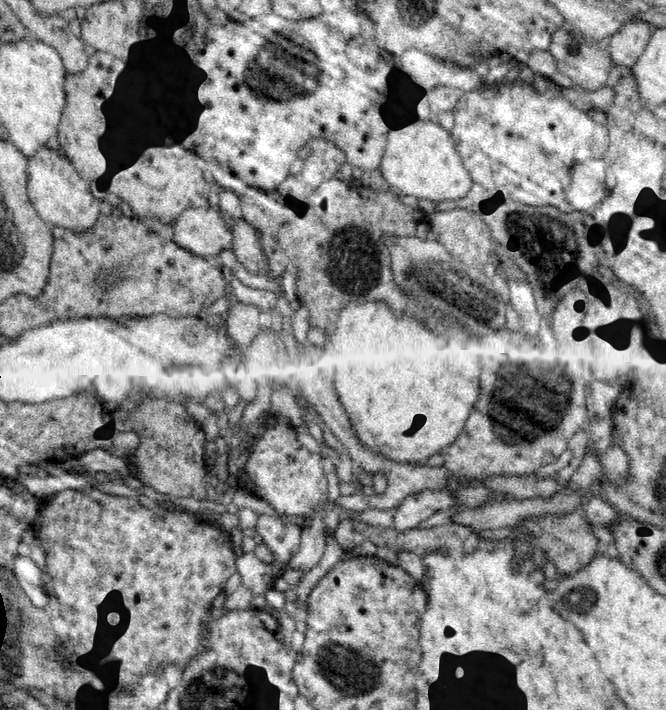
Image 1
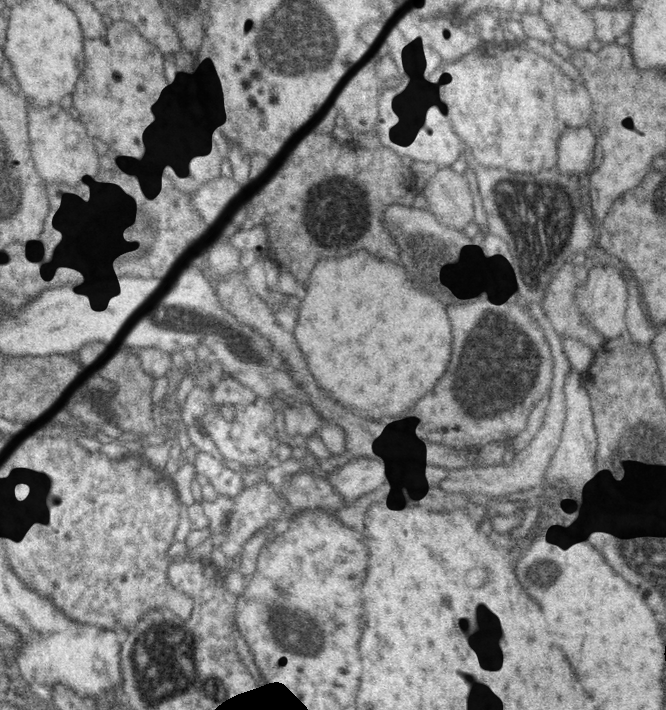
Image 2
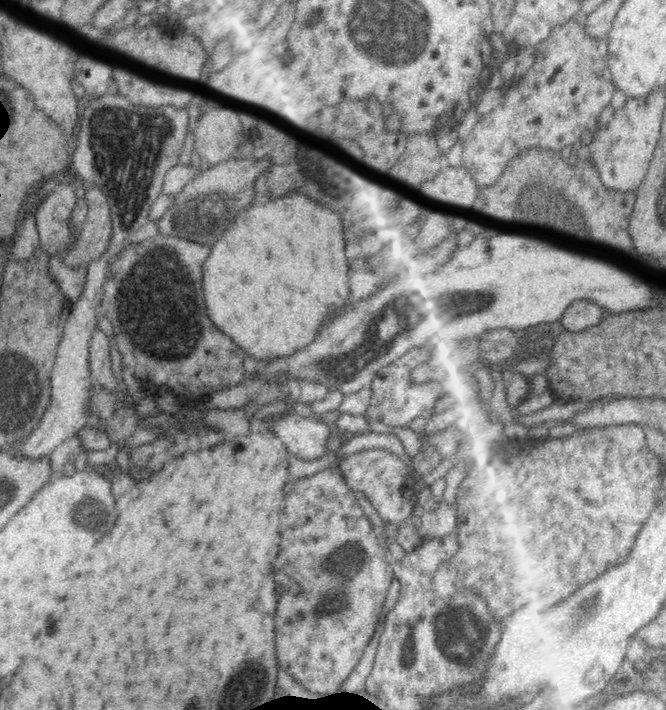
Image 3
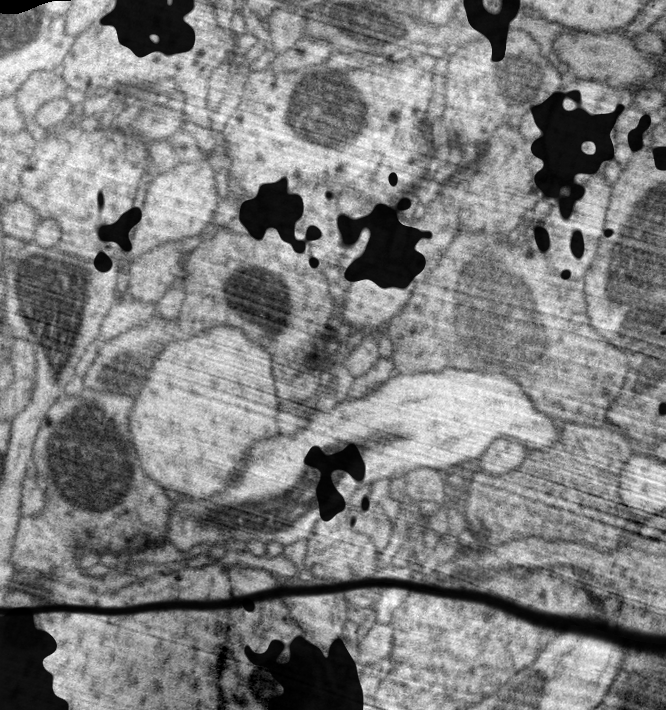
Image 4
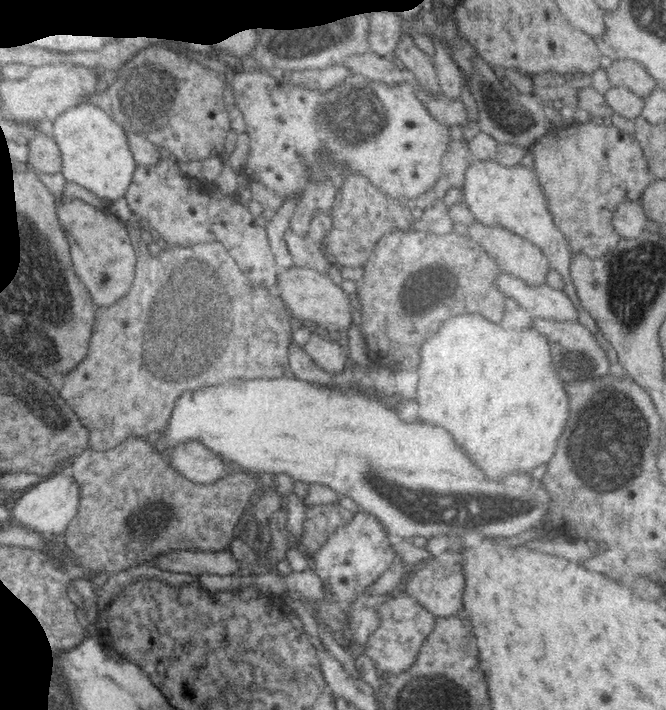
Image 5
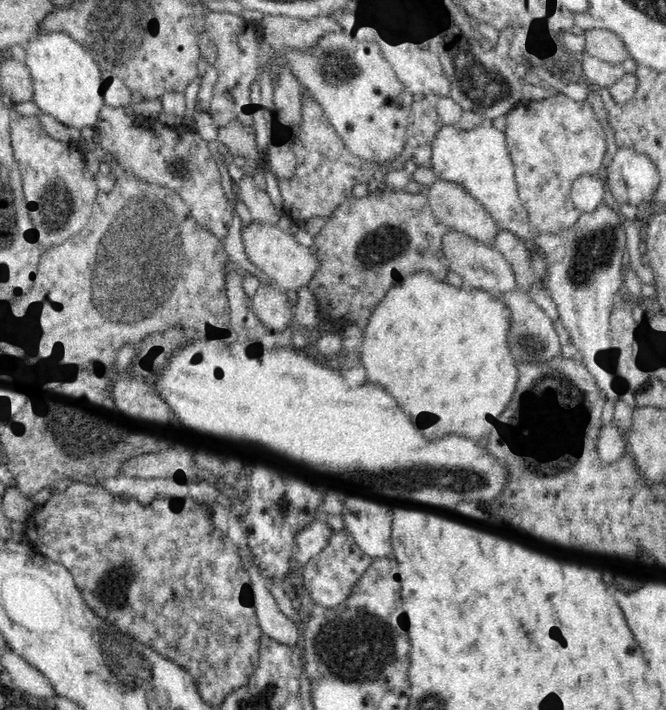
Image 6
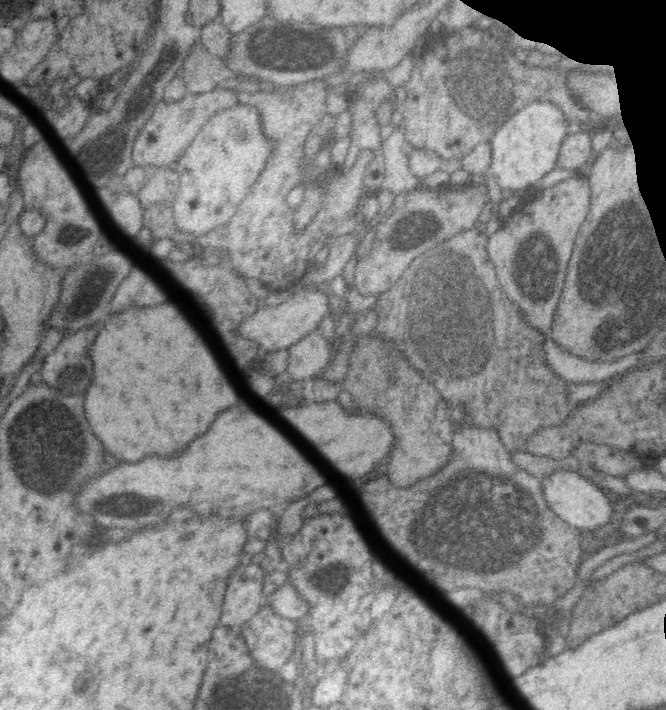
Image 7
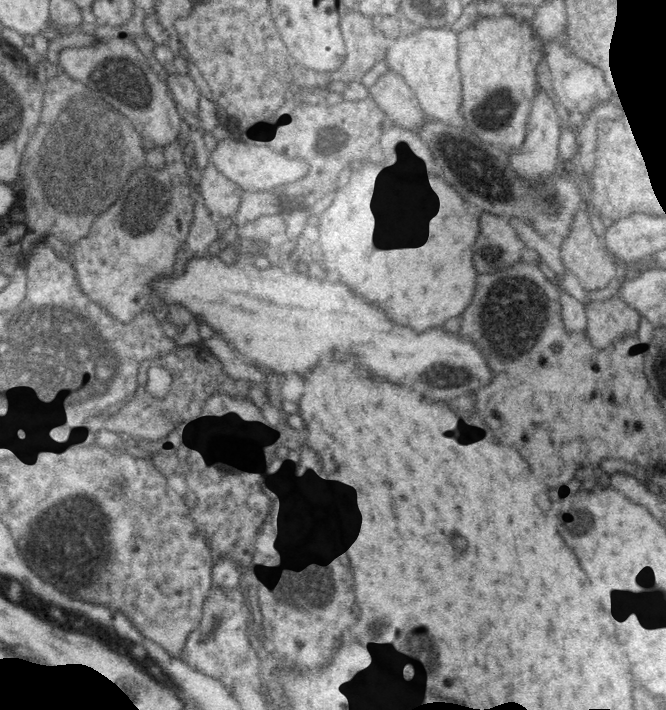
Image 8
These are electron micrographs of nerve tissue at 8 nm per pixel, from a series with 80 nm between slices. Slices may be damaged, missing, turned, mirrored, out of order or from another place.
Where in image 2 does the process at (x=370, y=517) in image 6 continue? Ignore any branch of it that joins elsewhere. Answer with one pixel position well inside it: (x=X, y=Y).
(x=354, y=479)

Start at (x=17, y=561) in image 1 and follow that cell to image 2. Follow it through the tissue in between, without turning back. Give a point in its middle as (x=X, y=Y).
(x=88, y=660)

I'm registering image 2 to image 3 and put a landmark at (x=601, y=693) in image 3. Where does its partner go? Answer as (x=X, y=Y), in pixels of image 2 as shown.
(x=33, y=696)

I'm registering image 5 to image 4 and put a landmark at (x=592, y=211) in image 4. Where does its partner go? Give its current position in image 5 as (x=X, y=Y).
(x=83, y=238)

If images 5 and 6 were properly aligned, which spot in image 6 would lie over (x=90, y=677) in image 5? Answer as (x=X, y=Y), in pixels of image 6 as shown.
(x=15, y=574)

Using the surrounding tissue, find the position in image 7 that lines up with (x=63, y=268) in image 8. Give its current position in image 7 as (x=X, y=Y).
(x=457, y=427)

